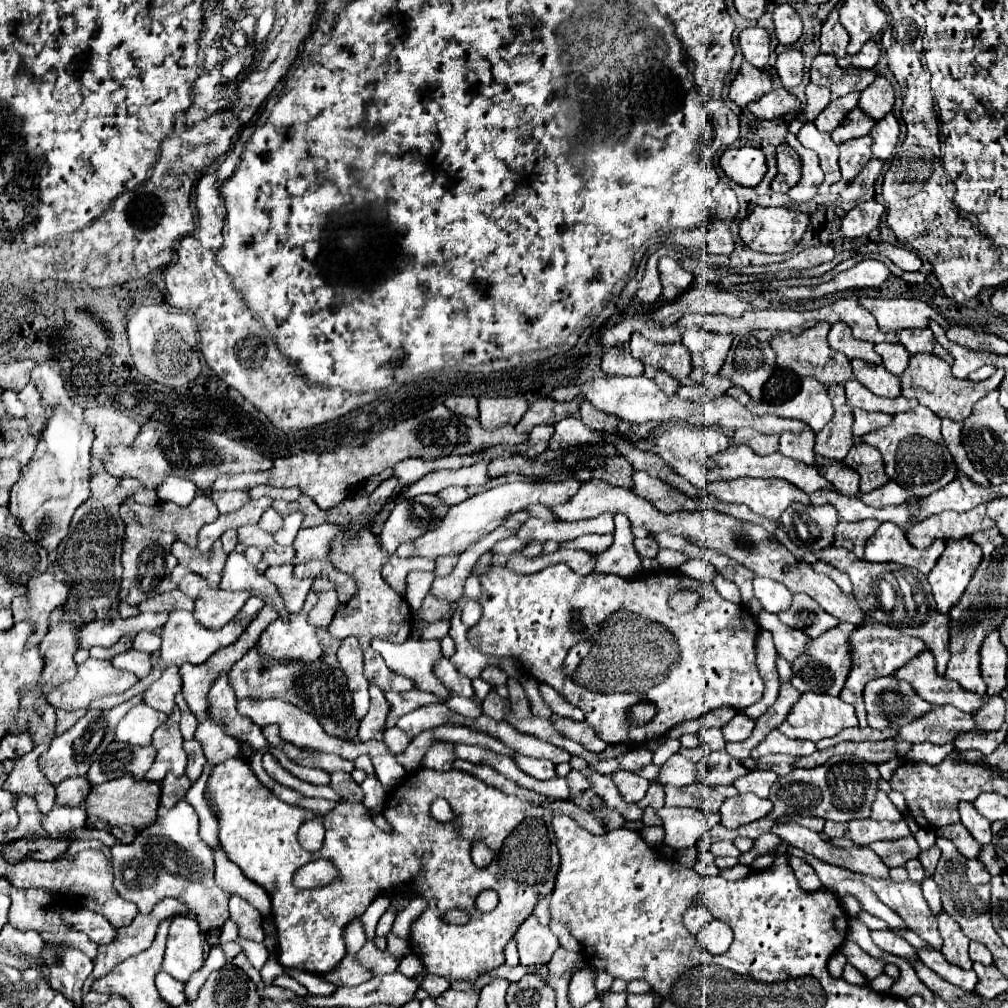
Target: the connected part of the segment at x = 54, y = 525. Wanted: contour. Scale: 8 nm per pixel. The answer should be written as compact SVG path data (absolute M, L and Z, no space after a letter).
M56 406L52 410L52 416L48 418L46 428L40 434L40 442L36 446L36 452L32 460L22 468L20 478L10 490L10 514L18 520L20 528L36 542L40 542L48 552L54 550L62 538L68 534L70 520L76 512L76 508L90 498L90 448L94 440L92 426L84 420L80 412L68 412L62 406Z

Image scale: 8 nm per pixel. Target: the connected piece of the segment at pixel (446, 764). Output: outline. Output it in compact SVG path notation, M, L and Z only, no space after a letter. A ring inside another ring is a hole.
M436 742L426 752L426 756L422 760L422 766L432 768L432 770L452 770L452 762L454 762L454 754L452 754L450 744Z

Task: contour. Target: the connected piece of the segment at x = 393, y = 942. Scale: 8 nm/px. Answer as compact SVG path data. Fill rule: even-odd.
M388 934L388 936L386 936L386 940L388 940L388 950L390 950L392 954L398 954L400 958L412 952L412 948L410 948L410 942L406 942L406 940L398 938L396 934Z

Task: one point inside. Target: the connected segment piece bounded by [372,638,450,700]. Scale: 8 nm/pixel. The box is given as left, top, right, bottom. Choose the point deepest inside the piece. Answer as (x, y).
(415, 660)

